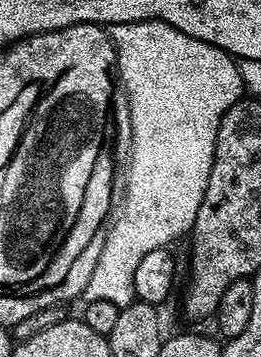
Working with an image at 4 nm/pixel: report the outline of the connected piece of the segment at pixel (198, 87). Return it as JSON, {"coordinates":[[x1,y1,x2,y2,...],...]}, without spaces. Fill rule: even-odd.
{"coordinates":[[147,18,143,22,122,22,111,26,109,33,111,43,115,45,117,78,120,83,123,81,121,90,127,95,128,116,131,118,131,198,127,198,127,210,123,210,119,226,106,227,107,238,97,268,93,268,93,276,89,276,82,297,87,302,109,300,109,304,122,308,136,301,133,275,139,261,153,252,153,248,170,247,171,241,178,234,186,235,197,220,197,208,201,208,209,184,209,172,213,168,219,121,236,100,244,97,245,91,236,59,205,40,185,36,185,32,169,24]]}

